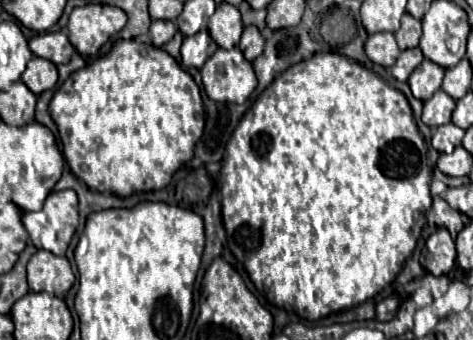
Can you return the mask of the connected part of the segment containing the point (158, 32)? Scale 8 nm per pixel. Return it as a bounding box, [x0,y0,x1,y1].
[149,21,177,47]

